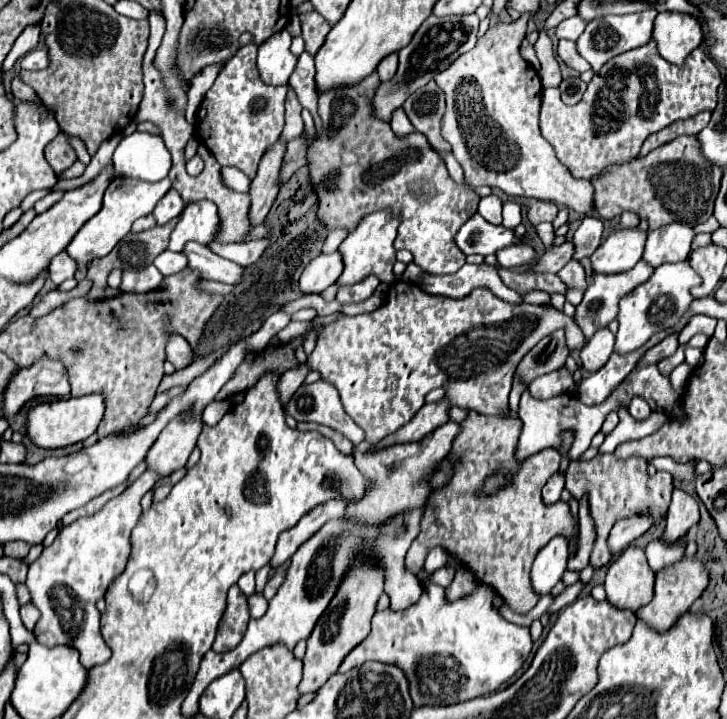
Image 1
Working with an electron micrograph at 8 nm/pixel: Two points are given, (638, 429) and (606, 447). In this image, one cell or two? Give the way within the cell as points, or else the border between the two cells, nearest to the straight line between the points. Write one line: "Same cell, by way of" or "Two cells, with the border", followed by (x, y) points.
Same cell, by way of (607, 446)

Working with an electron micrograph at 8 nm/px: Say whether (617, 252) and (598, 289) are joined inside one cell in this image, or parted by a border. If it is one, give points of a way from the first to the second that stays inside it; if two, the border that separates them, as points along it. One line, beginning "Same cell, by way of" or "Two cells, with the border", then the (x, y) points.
Two cells, with the border (593, 276), (599, 274), (611, 275), (616, 273), (625, 273), (627, 270), (633, 269), (638, 264), (638, 261), (641, 260)

